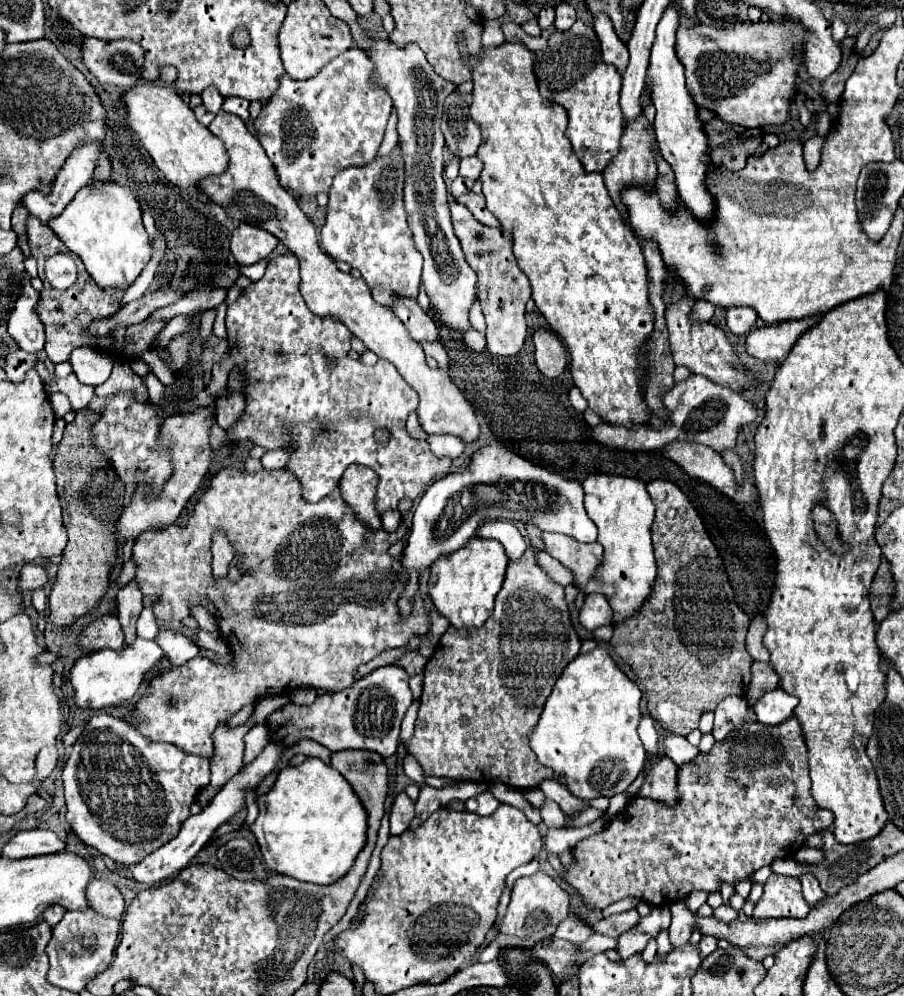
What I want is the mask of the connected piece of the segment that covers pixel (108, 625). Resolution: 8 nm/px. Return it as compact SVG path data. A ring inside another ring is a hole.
M104 615L92 625L88 625L82 633L82 647L86 651L100 651L100 649L114 649L120 651L124 647L124 633L120 623L112 615Z

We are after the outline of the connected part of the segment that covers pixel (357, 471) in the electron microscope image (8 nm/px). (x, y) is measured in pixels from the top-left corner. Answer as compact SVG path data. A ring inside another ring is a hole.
M350 465L340 481L342 497L352 503L356 515L366 521L372 529L380 529L382 521L376 511L376 487L378 475L362 465Z

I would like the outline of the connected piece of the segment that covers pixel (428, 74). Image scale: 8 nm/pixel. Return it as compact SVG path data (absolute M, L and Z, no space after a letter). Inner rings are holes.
M368 35L368 39L372 41L372 53L368 53L368 57L376 65L374 81L378 81L386 87L386 91L390 93L390 97L394 101L394 107L398 109L398 135L400 135L402 157L404 157L404 163L406 163L404 205L406 205L406 211L408 211L408 225L414 233L414 245L424 257L422 281L424 281L426 293L430 297L430 303L434 305L434 309L436 309L438 317L444 321L444 325L454 335L466 333L466 331L470 331L468 311L470 311L472 303L476 301L476 279L478 277L476 277L476 273L472 273L470 265L466 263L464 253L460 249L460 241L456 239L454 229L452 229L450 209L448 209L448 189L446 189L446 183L442 179L442 173L444 173L444 157L442 157L444 137L442 137L442 131L440 131L444 99L452 91L456 91L456 85L434 73L434 69L426 61L426 57L424 57L424 53L420 51L418 45L408 45L406 49L398 49L392 41L378 41L378 39L372 39L370 35Z

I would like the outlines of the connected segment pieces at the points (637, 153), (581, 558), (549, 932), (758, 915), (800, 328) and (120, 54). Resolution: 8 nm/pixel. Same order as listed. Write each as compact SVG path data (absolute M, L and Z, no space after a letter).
M640 115L640 119L632 121L632 127L624 129L622 141L620 141L620 153L612 159L612 163L602 171L604 181L606 181L606 189L612 197L612 201L616 203L616 207L622 211L622 217L626 223L630 223L626 207L620 201L620 193L624 187L628 185L650 185L656 177L656 159L652 159L652 143L654 143L654 133L652 133L652 123L648 119L644 119L644 115Z
M544 533L542 537L546 543L546 553L558 559L564 567L572 569L574 585L578 589L584 589L588 579L594 575L594 569L602 561L604 547L600 543L584 545L560 533Z
M538 871L530 877L520 877L514 883L512 889L512 899L506 909L504 919L500 921L500 933L520 937L520 939L532 939L532 941L542 941L546 937L552 937L558 923L568 917L570 909L570 897L568 893L544 871Z
M772 873L764 883L764 895L758 901L752 917L754 919L802 919L810 911L804 903L800 881Z
M820 315L808 317L808 319L796 319L788 323L776 323L776 325L762 325L748 333L746 337L746 353L762 363L776 363L782 365L782 361L792 351L794 343L800 335L804 335L810 327L814 327L820 321Z
M86 37L82 43L82 59L100 83L134 87L142 75L144 49L130 39L100 41Z

